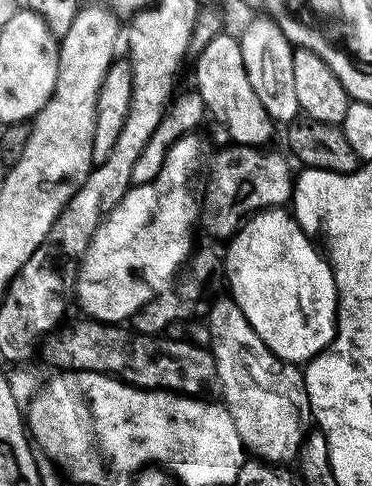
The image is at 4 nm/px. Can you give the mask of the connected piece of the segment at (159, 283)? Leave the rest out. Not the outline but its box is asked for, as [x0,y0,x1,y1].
[76,133,210,324]

